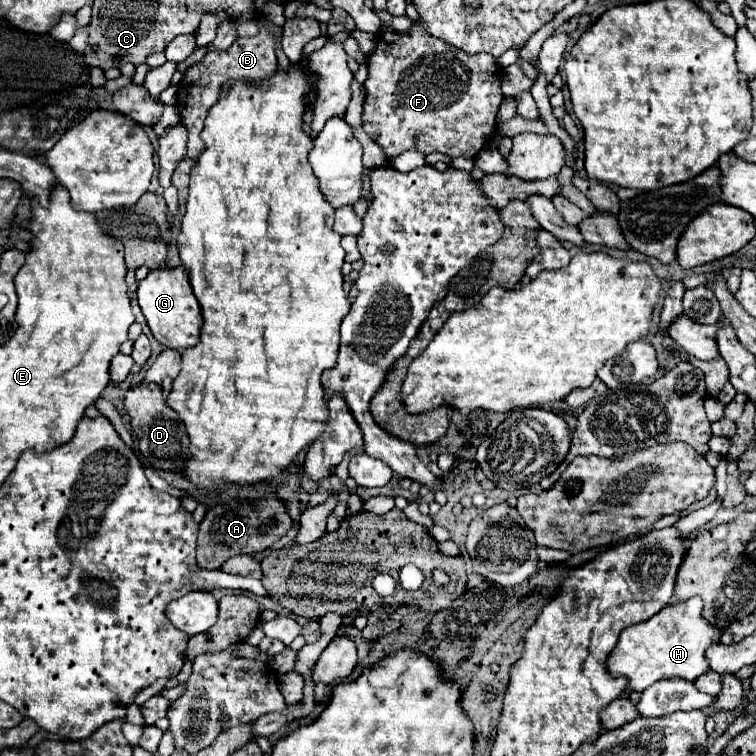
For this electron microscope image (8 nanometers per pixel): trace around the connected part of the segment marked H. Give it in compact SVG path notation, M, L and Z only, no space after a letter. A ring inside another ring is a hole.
M690 597L680 605L668 605L652 619L644 623L630 625L622 631L616 647L608 655L606 669L612 677L626 677L628 689L642 693L650 685L660 679L680 677L686 681L694 681L698 675L708 671L708 661L704 657L706 649L718 643L718 635L722 633L718 627L712 627L702 619L702 599Z

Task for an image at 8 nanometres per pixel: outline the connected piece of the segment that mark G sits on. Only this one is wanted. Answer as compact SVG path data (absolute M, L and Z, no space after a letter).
M184 265L180 267L160 267L146 275L146 279L138 285L138 305L146 317L146 323L158 343L164 347L172 347L184 351L198 343L200 327L202 327L202 313L200 305L190 287L190 273Z

